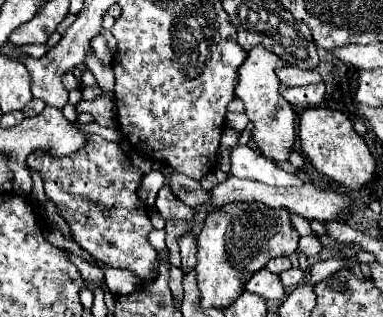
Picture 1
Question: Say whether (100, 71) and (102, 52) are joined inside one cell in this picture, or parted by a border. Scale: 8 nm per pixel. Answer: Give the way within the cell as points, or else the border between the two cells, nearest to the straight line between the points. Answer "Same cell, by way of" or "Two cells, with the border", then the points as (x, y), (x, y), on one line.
Two cells, with the border (92, 52), (104, 65), (112, 65)

